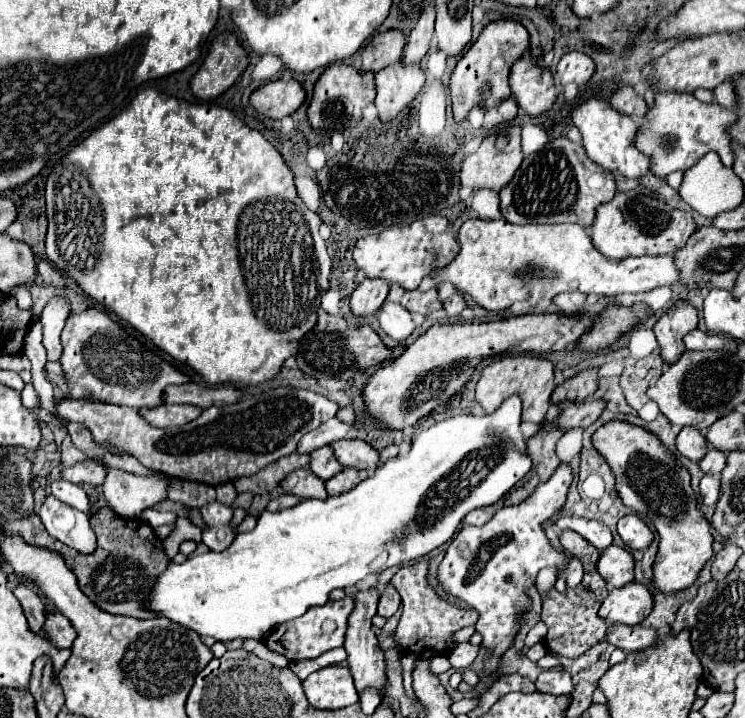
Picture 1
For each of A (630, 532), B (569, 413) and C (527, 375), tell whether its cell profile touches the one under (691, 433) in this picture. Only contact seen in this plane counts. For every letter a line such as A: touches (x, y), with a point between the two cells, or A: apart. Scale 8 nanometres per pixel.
A: apart
B: apart
C: apart

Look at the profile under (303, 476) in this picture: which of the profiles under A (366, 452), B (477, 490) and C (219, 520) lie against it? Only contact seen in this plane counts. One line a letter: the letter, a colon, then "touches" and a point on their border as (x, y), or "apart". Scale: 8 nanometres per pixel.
A: apart
B: touches (314, 498)
C: apart

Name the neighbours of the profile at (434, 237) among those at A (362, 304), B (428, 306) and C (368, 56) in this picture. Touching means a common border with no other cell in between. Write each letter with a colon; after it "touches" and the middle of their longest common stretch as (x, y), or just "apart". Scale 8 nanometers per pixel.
A: touches (379, 278)
B: touches (403, 287)
C: apart

